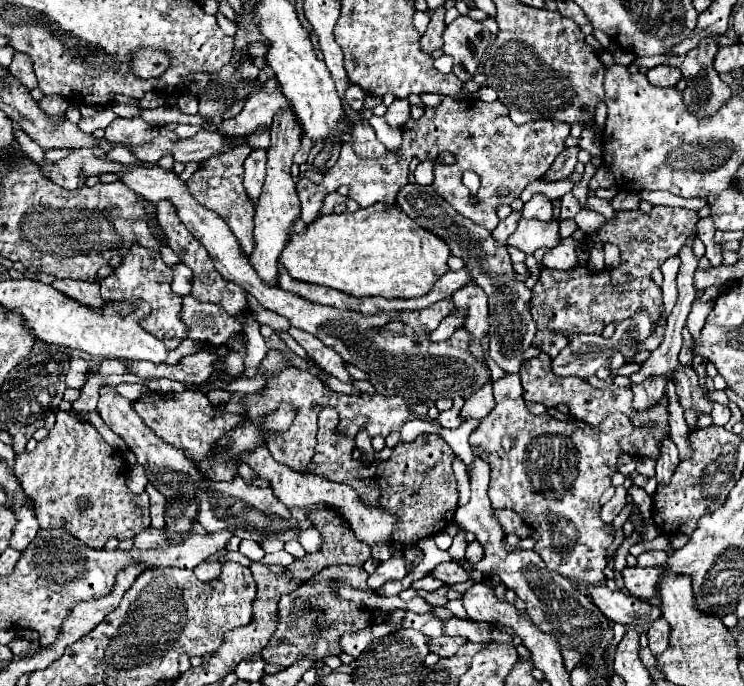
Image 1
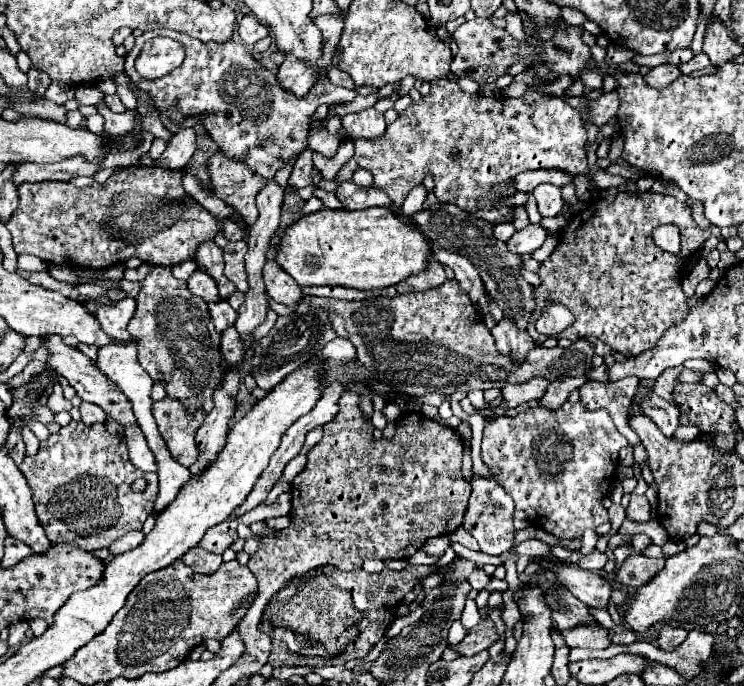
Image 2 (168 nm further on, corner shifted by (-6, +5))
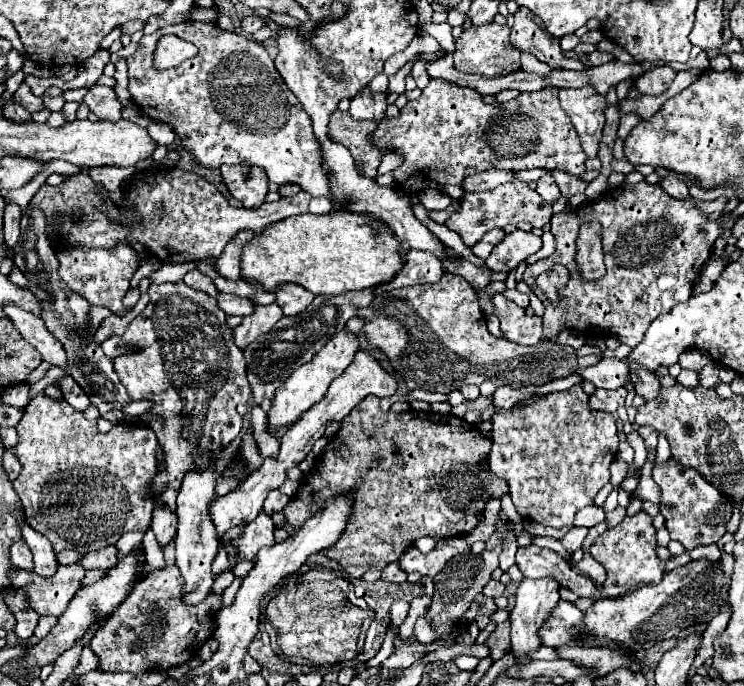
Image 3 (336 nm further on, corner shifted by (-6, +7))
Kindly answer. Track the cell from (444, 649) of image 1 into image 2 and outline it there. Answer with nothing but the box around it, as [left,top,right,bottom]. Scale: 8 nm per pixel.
[451,628,499,656]

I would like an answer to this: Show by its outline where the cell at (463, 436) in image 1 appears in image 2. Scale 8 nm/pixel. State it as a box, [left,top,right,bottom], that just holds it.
[463,476,515,556]

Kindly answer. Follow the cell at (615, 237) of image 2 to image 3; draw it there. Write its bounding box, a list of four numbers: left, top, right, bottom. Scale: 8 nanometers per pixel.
[523,182,723,348]

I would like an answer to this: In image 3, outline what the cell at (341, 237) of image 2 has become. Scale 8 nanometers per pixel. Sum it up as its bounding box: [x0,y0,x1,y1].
[241,210,405,296]

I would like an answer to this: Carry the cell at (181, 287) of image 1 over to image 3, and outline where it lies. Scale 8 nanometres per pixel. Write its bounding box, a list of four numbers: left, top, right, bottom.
[215,292,255,316]

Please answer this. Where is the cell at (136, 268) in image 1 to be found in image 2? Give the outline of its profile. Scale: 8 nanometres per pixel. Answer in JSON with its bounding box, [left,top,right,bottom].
[129,268,227,414]

